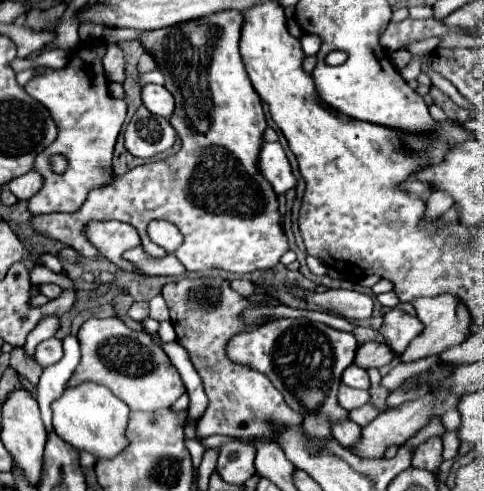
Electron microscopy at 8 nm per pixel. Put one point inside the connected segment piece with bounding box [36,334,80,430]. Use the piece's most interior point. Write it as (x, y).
(51, 385)

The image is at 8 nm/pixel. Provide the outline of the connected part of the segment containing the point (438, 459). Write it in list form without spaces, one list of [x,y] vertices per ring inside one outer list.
[[[440,438],[426,440],[422,446],[418,446],[418,450],[412,456],[414,468],[422,468],[422,470],[428,470],[432,474],[438,472],[440,464],[442,464],[442,442],[440,442]]]

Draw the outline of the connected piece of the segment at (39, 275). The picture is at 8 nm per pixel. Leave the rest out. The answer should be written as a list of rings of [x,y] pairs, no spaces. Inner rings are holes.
[[[34,266],[34,268],[30,270],[30,280],[32,280],[32,284],[40,284],[40,282],[52,282],[52,284],[58,284],[60,288],[62,288],[62,286],[70,286],[70,284],[68,284],[68,280],[62,280],[62,276],[54,274],[52,270],[42,268],[42,266]]]

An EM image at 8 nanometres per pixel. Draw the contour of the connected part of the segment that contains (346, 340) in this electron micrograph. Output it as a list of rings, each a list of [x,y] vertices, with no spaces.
[[[284,318],[268,320],[250,332],[234,334],[228,340],[226,354],[232,362],[266,374],[286,404],[304,416],[304,436],[312,442],[326,442],[330,424],[348,418],[348,410],[338,404],[338,386],[344,368],[354,360],[356,346],[358,342],[350,332],[340,332],[308,318]]]

